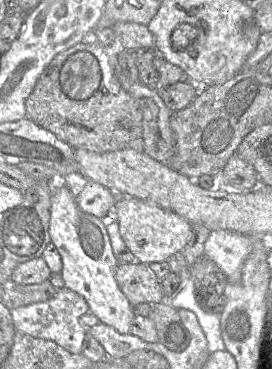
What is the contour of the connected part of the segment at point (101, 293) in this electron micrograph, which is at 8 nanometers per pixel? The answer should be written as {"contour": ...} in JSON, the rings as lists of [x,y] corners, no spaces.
{"contour":[[[68,186],[55,189],[50,200],[50,244],[56,247],[62,258],[61,275],[65,287],[83,296],[89,311],[96,315],[101,323],[113,327],[119,333],[130,333],[135,314],[133,305],[120,290],[115,279],[119,262],[113,253],[106,230],[107,220],[83,212]]]}

